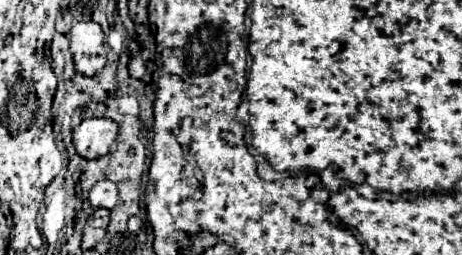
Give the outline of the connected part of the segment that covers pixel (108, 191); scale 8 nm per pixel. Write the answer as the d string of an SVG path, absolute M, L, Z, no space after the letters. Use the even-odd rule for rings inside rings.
M99 180L89 194L89 202L93 208L111 210L117 204L117 184L111 180Z

